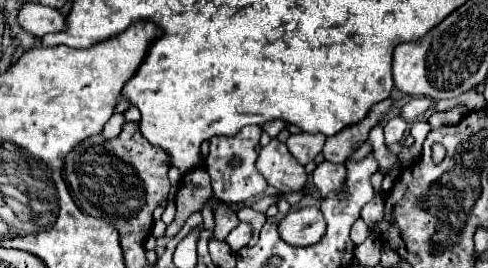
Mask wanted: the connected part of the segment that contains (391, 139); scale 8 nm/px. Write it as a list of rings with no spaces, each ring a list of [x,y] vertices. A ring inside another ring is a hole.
[[[393,118],[385,124],[385,142],[387,146],[393,146],[397,142],[401,142],[401,138],[405,136],[407,130],[407,120],[405,118]]]

